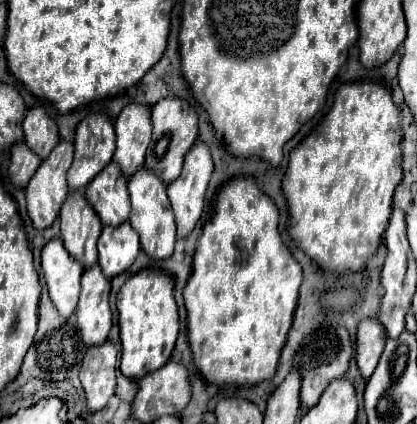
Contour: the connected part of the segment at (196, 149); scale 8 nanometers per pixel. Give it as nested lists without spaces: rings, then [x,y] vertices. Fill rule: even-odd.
[[[197,140],[195,146],[185,156],[181,176],[167,186],[167,196],[175,212],[179,238],[189,236],[201,218],[205,206],[205,190],[211,172],[213,172],[213,160],[209,146]]]

